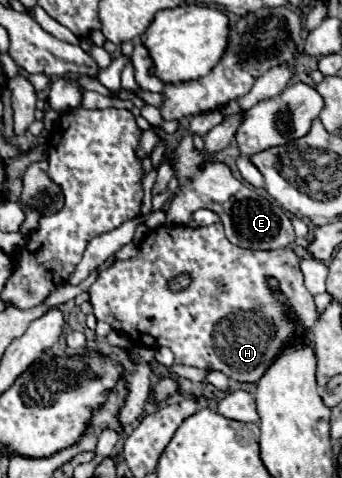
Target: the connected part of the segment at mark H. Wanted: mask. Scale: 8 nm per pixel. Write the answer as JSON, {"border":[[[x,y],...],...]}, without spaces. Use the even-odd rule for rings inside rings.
{"border":[[[221,222],[203,228],[161,226],[151,230],[139,244],[137,256],[117,260],[97,276],[89,288],[89,296],[95,318],[125,334],[131,344],[143,348],[167,346],[173,350],[179,364],[201,370],[207,366],[241,384],[257,384],[257,380],[261,380],[261,376],[269,370],[269,364],[273,364],[289,342],[309,340],[309,330],[321,316],[313,294],[309,294],[303,284],[299,258],[291,248],[249,250],[235,246],[225,238]],[[183,274],[189,276],[191,284],[183,290],[173,290],[171,282]],[[271,278],[279,282],[279,290],[271,288]]]}

